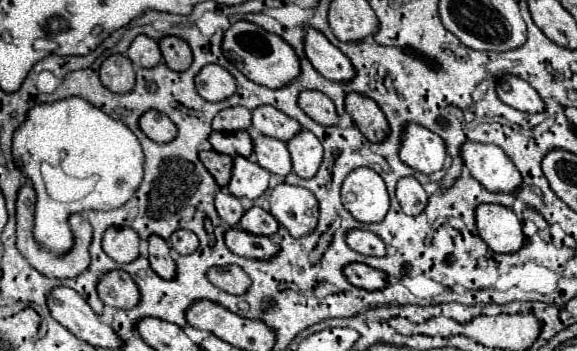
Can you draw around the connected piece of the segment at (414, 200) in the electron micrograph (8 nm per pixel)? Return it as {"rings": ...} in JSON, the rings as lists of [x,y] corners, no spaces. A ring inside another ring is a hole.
{"rings":[[[407,176],[397,182],[397,200],[399,200],[405,214],[417,216],[427,206],[427,192],[423,190],[423,186],[415,178]]]}

